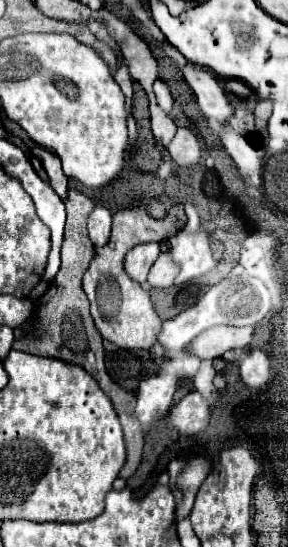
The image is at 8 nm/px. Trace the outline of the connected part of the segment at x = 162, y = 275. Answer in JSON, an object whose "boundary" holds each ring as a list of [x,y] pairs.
{"boundary":[[[171,251],[161,252],[157,262],[153,264],[151,272],[149,272],[149,278],[147,282],[153,286],[153,288],[169,288],[175,280],[175,276],[179,274],[179,264],[173,260]]]}

